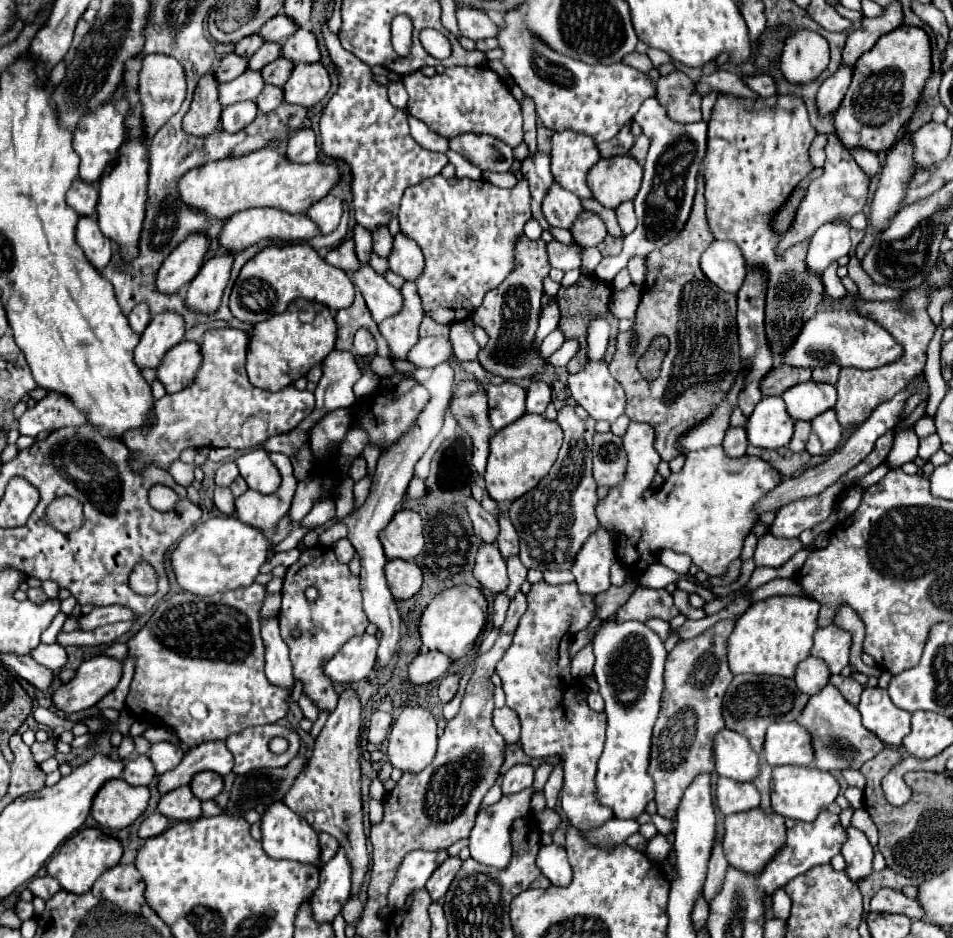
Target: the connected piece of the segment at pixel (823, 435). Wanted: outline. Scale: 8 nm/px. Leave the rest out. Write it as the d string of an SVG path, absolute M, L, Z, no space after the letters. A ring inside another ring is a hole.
M828 410L826 414L820 414L812 420L812 434L810 440L806 442L806 452L810 456L824 456L832 450L842 440L842 426L836 420L836 412Z

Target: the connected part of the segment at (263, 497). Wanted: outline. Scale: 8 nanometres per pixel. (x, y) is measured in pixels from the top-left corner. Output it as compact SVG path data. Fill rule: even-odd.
M270 453L272 464L278 468L282 476L282 484L272 494L260 494L254 490L246 490L242 496L236 498L236 518L268 536L274 534L282 516L288 514L296 478L290 458L282 453Z

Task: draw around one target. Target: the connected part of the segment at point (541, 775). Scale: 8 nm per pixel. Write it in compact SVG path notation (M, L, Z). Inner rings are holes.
M546 764L536 770L536 774L534 774L534 784L532 784L532 792L534 792L534 794L536 794L536 792L542 792L542 788L544 788L544 784L546 784L550 772L552 772L552 766L546 766Z

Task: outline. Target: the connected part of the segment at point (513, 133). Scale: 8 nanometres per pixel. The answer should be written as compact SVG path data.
M454 66L432 78L424 76L420 70L404 76L404 88L410 96L408 112L422 120L436 134L450 138L464 132L490 134L516 148L522 142L522 110L516 98L510 94L506 84L496 72L486 66Z

